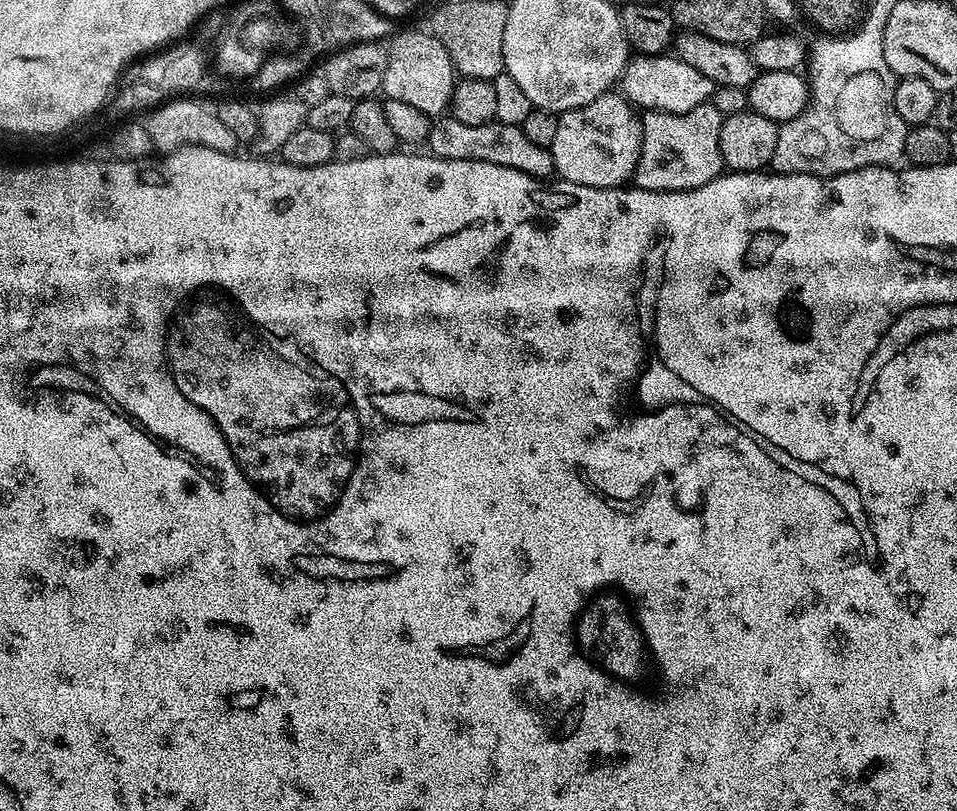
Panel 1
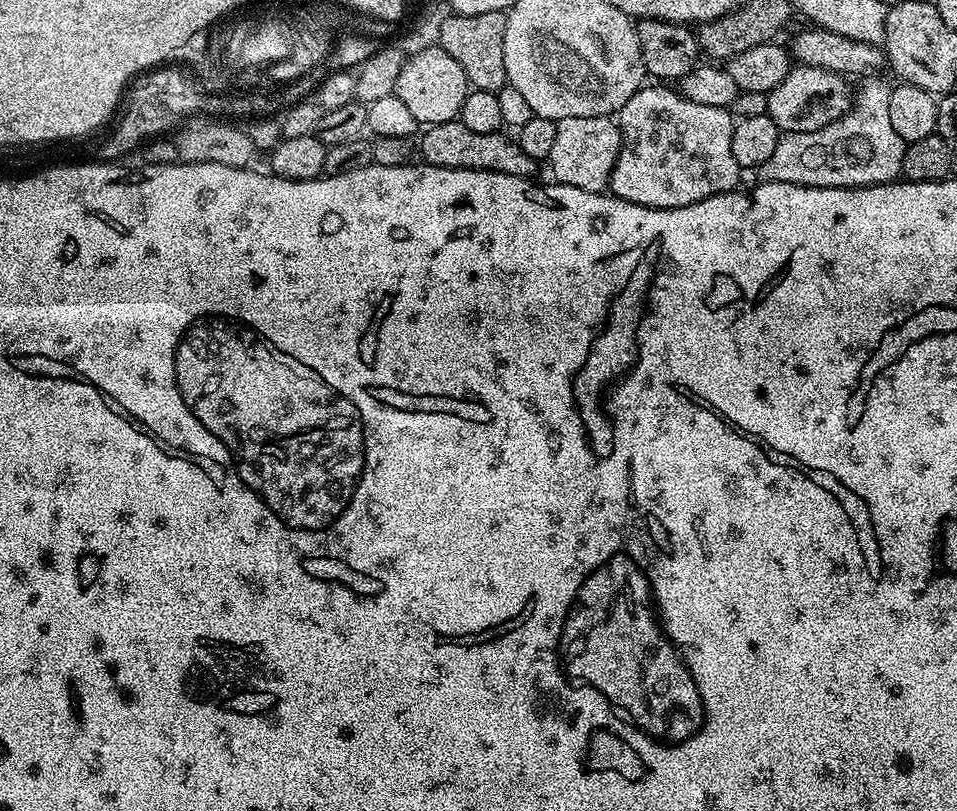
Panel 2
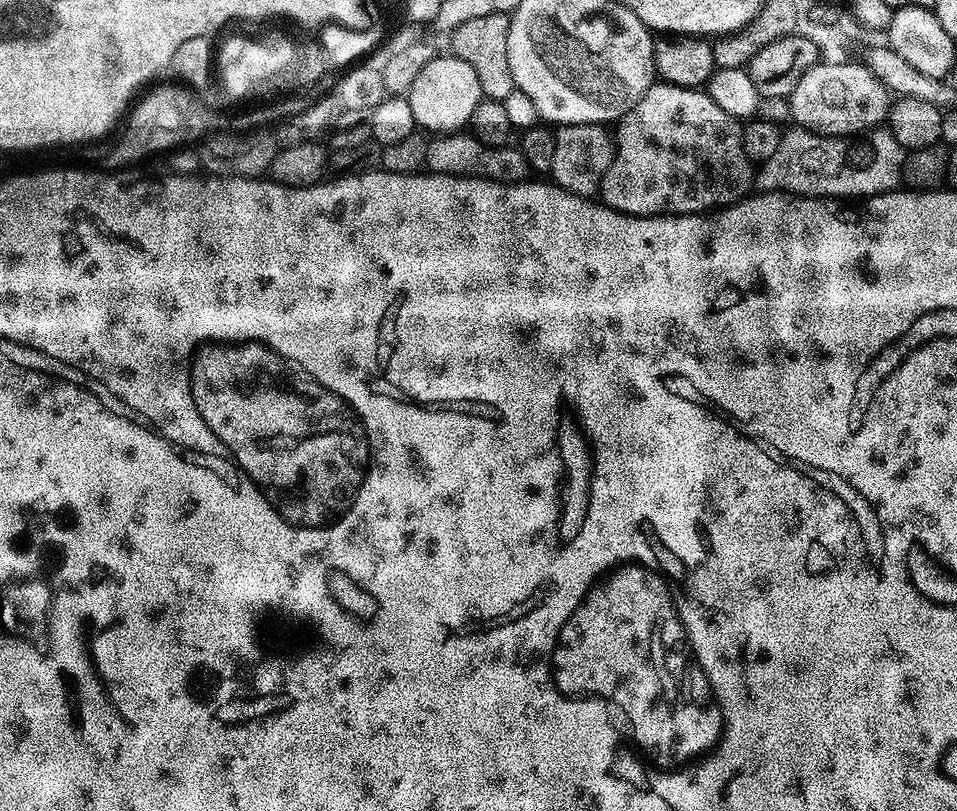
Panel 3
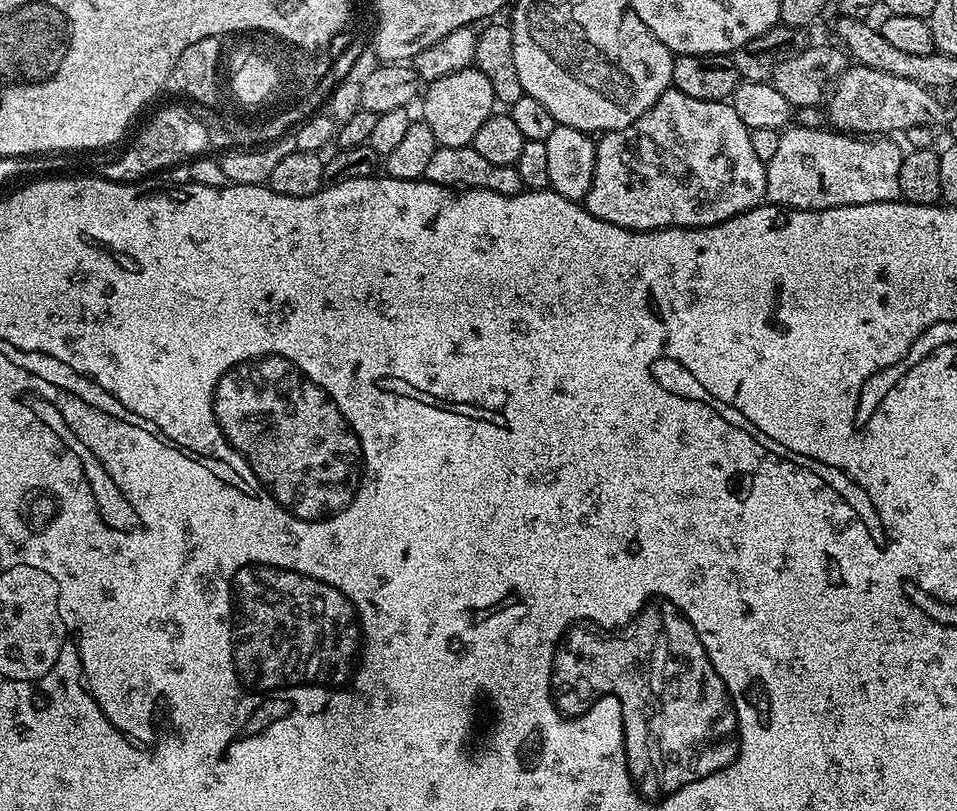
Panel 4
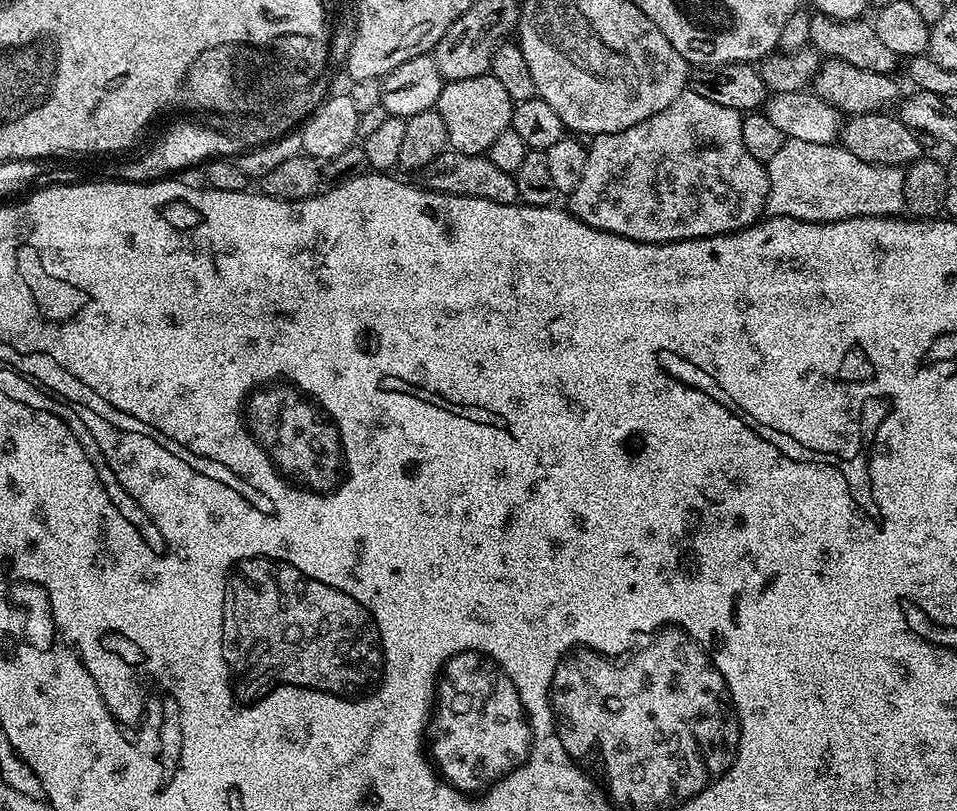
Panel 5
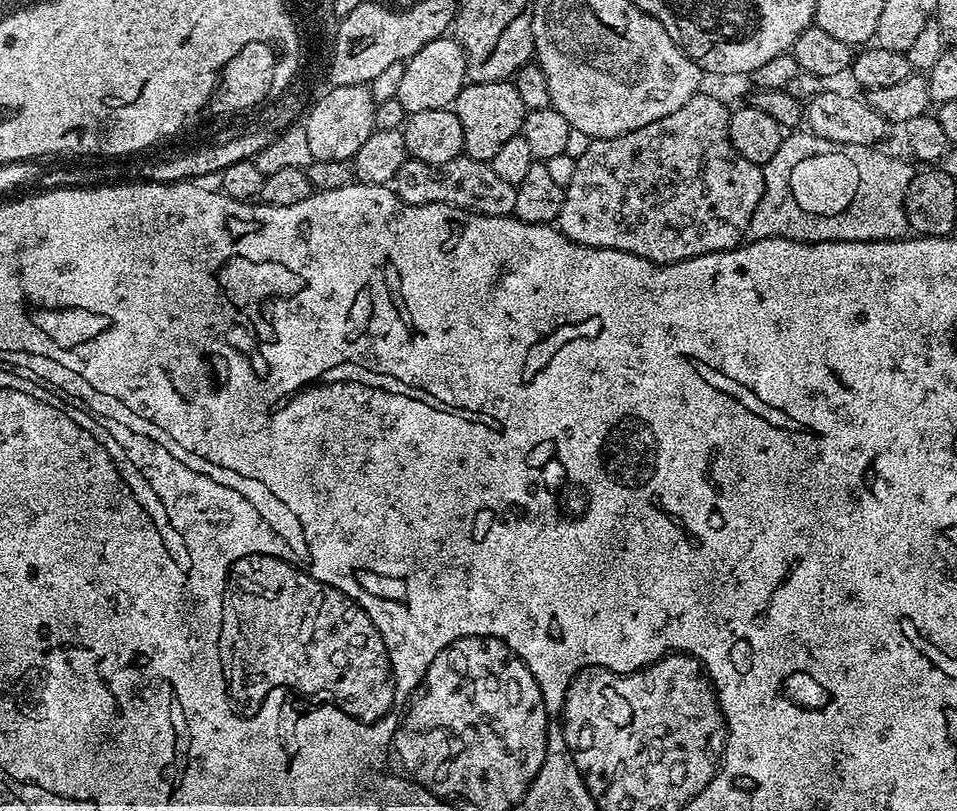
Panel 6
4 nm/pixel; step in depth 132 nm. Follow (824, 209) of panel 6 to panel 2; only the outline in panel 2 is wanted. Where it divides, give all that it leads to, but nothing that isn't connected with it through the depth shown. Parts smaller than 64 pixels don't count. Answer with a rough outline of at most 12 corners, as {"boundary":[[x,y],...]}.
{"boundary":[[890,88],[842,119],[785,132],[761,181],[865,188],[902,176]]}

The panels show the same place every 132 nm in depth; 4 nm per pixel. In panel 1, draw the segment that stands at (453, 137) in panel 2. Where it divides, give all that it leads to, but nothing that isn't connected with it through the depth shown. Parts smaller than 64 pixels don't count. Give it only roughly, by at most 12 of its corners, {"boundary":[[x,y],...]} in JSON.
{"boundary":[[432,120],[426,148],[445,160],[490,162],[541,182],[551,151],[523,127]]}

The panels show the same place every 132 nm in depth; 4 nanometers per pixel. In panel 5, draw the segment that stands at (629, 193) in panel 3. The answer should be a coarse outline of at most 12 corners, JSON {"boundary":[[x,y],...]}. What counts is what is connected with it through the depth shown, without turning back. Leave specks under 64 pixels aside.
{"boundary":[[681,92],[591,137],[567,207],[647,244],[749,228],[742,116]]}

